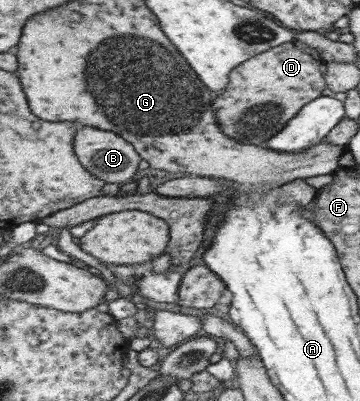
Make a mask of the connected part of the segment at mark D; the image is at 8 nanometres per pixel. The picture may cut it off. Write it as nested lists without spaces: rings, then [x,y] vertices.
[[[300,40],[277,45],[243,61],[230,75],[228,87],[213,96],[220,129],[238,143],[264,147],[267,139],[280,132],[306,103],[322,96],[327,83],[320,71],[321,63],[324,61],[316,49]]]

